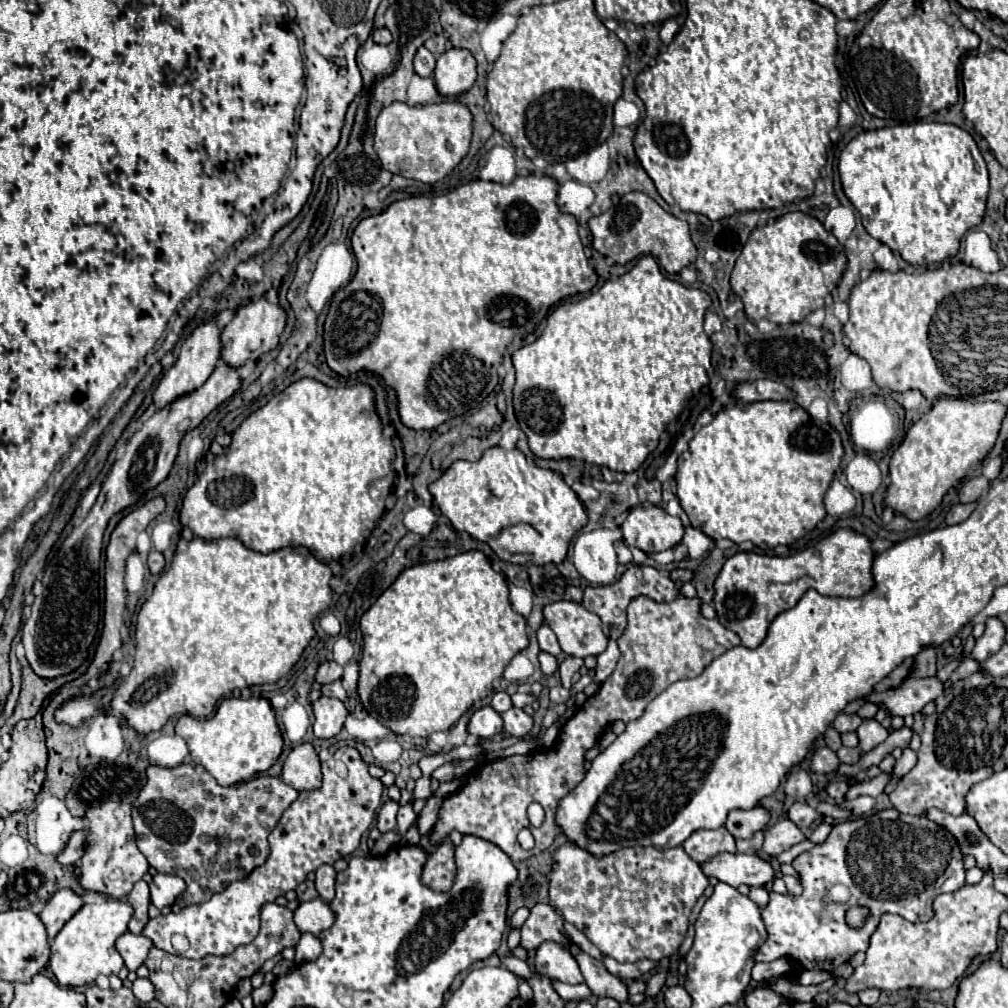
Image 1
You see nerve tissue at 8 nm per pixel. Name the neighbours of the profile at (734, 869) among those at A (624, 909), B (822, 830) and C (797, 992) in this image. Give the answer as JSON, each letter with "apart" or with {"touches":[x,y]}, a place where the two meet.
{"A":{"touches":[703,871]},"B":"apart","C":"apart"}

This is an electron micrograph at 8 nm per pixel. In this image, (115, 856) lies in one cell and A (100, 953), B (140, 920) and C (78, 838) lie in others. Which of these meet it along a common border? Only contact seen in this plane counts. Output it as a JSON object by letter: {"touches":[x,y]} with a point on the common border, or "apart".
{"A":{"touches":[115,897]},"B":{"touches":[132,888]},"C":{"touches":[84,848]}}

